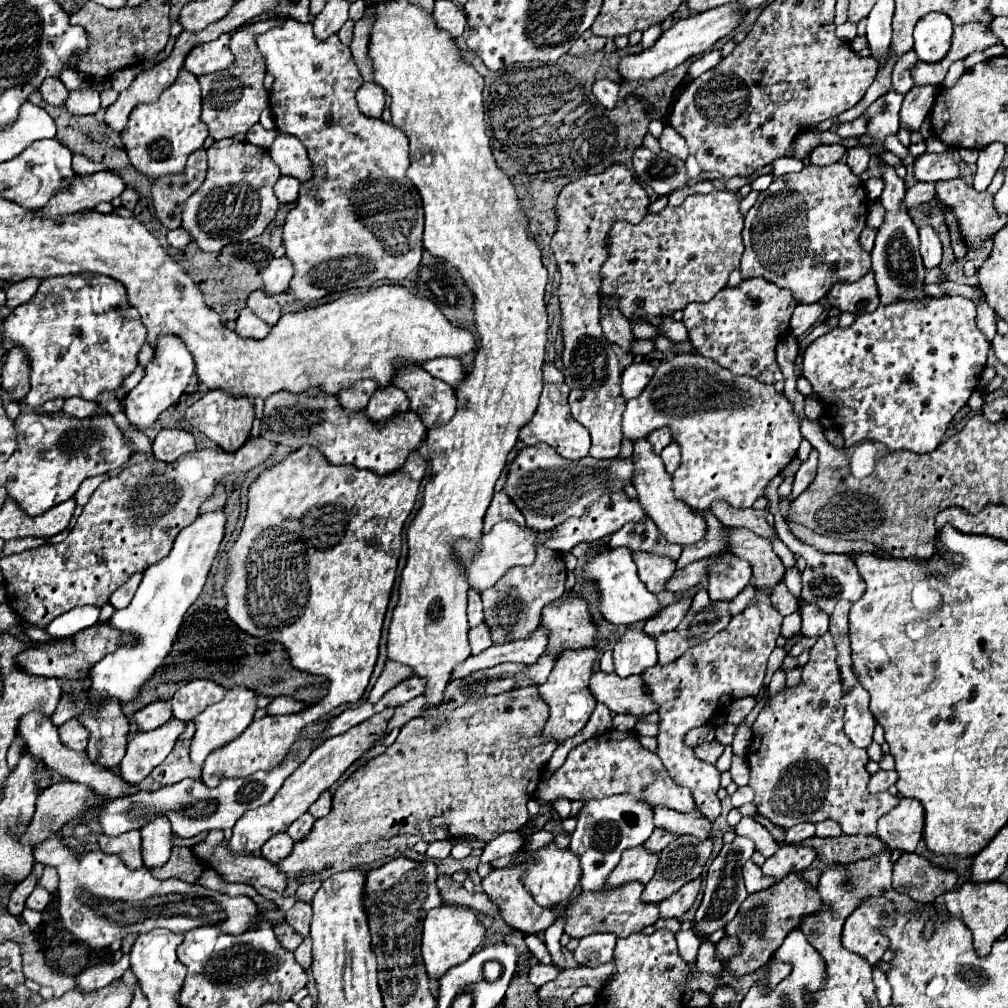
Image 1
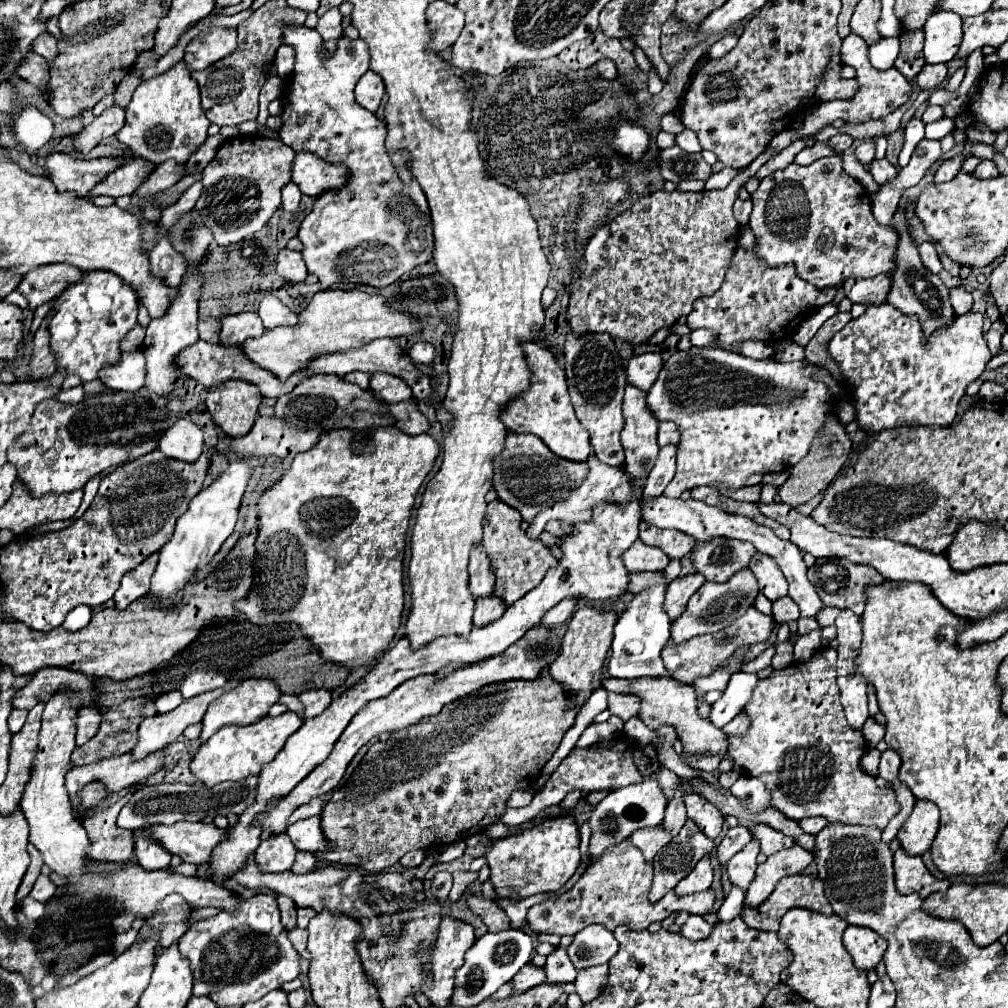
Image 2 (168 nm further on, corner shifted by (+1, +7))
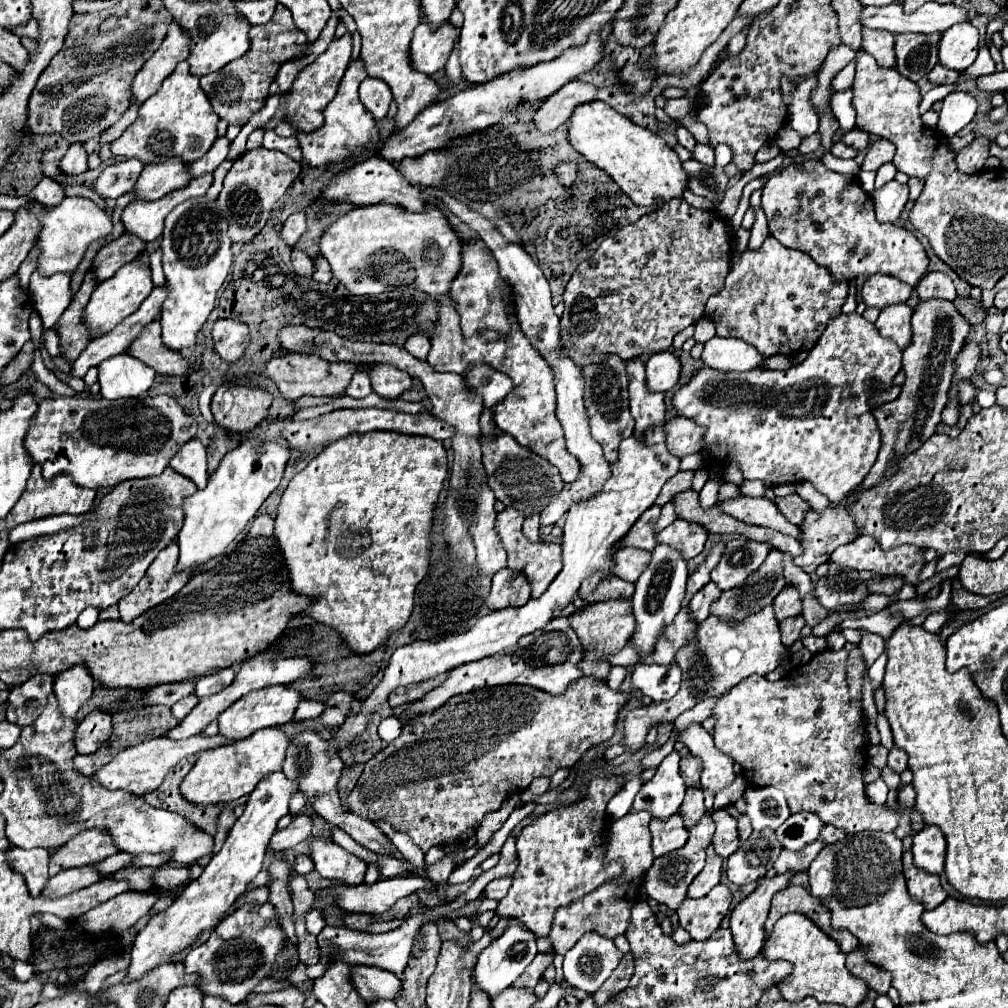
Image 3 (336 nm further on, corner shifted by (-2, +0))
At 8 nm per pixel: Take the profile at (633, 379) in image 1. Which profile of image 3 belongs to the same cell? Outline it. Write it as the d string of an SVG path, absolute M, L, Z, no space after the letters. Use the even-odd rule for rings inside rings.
M661 351L655 353L647 359L645 363L645 383L649 391L669 391L671 387L675 387L677 379L679 379L679 359L675 355L671 355L669 351Z

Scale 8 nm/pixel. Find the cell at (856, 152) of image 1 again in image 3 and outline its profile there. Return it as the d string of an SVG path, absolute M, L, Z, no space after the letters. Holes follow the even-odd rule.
M877 139L875 143L869 145L861 169L877 171L881 165L889 163L893 159L893 155L895 155L895 145L891 141L887 141L887 139Z

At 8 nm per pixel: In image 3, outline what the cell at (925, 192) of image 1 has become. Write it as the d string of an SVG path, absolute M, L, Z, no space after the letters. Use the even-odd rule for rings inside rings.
M977 137L977 139L973 139L973 143L969 143L965 149L961 149L959 155L955 157L959 171L975 173L975 171L983 169L985 159L989 157L989 145L991 145L991 141L987 137Z

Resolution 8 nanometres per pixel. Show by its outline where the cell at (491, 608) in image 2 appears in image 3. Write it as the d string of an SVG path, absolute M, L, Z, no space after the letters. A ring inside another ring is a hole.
M505 567L493 577L493 585L487 597L487 609L499 611L507 607L525 605L531 599L529 593L531 593L531 587L527 579Z

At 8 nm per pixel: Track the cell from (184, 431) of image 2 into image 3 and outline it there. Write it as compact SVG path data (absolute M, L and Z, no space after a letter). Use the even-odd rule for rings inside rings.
M189 439L169 463L177 473L189 477L199 489L207 485L207 449L199 439Z

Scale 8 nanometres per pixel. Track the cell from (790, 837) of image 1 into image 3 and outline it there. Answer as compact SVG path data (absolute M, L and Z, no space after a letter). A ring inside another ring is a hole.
M823 825L823 829L819 831L819 839L823 843L835 843L835 841L839 841L843 837L845 837L845 833L841 829L837 829L837 827L831 827L831 825Z

